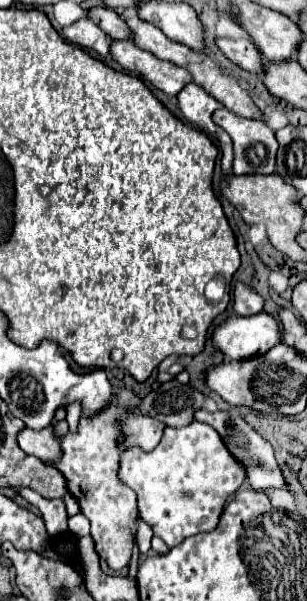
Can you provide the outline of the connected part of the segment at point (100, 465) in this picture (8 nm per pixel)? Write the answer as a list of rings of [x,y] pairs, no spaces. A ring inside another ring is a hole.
[[[122,388],[96,416],[80,416],[76,434],[68,432],[60,438],[62,456],[58,462],[44,462],[54,466],[66,478],[68,492],[78,500],[82,514],[92,522],[96,552],[112,570],[130,566],[136,524],[140,520],[134,490],[118,478],[120,450],[138,446],[144,452],[152,452],[158,446],[164,428],[164,422],[140,414],[140,396],[136,392]]]

